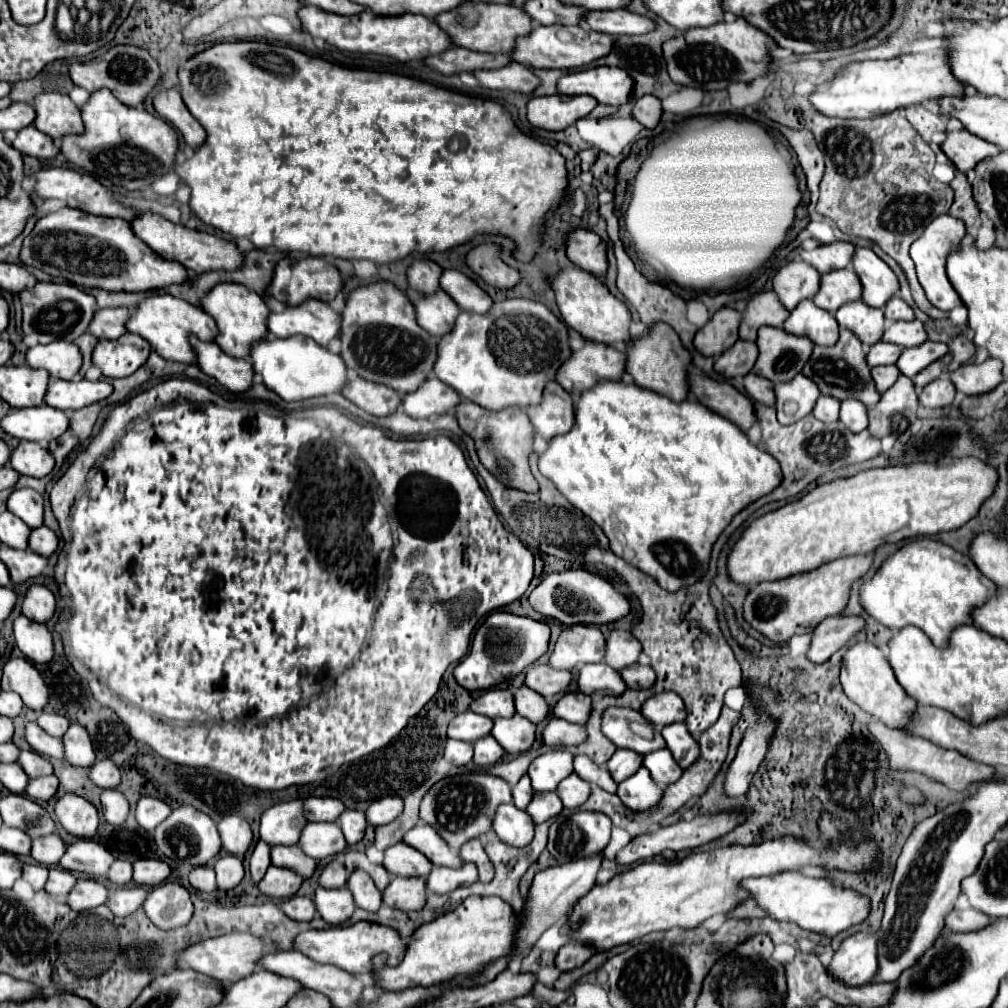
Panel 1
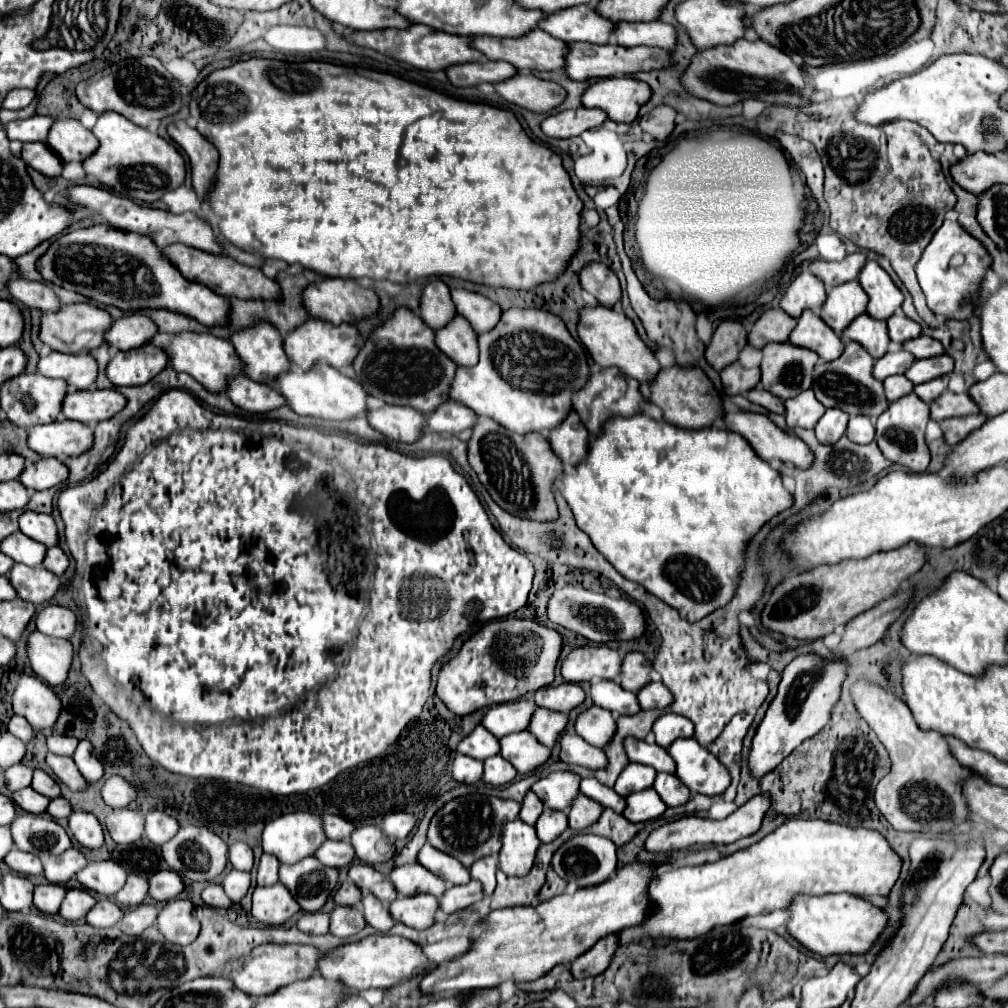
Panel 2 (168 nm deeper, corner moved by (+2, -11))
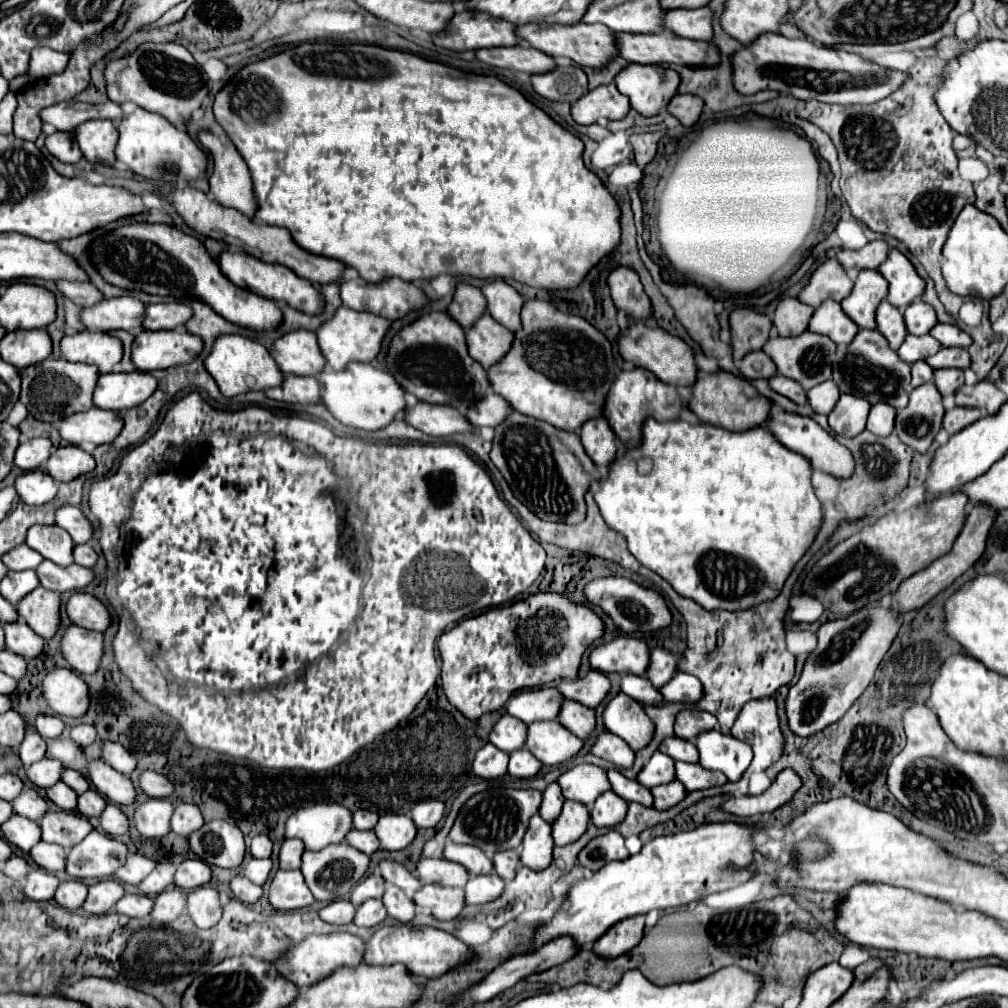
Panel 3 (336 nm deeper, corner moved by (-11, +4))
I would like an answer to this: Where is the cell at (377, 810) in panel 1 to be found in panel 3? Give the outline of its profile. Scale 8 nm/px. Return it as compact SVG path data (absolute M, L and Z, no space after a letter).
M429 799L429 801L419 801L411 809L411 819L417 827L435 827L441 821L445 805L441 801Z

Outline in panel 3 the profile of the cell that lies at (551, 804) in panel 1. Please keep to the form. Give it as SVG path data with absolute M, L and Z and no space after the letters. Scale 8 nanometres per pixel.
M565 801L559 817L553 821L553 839L555 845L569 845L577 841L589 823L589 811L577 801Z

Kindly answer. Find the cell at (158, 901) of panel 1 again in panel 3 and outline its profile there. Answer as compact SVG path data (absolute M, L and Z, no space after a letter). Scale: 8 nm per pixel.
M197 887L187 895L187 915L199 929L211 929L221 919L219 893L211 887Z

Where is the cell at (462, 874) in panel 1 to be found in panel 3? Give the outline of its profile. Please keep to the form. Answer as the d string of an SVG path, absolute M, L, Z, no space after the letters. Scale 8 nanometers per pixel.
M495 873L471 877L465 885L465 903L479 905L479 903L487 903L489 899L493 901L495 897L501 895L501 889L503 889L503 879L497 877Z

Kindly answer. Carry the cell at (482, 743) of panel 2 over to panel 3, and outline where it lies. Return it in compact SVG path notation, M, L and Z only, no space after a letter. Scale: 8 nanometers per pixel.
M507 713L495 723L495 727L489 733L489 743L499 747L505 753L511 753L513 749L519 749L525 743L525 723L517 721L515 717L509 717Z

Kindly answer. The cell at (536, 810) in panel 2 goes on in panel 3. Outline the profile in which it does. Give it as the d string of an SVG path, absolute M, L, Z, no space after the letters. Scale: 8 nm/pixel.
M549 783L547 789L543 791L543 801L541 801L541 807L539 807L539 815L545 821L553 823L553 817L557 817L557 813L561 811L561 805L563 805L563 797L561 797L559 785Z

